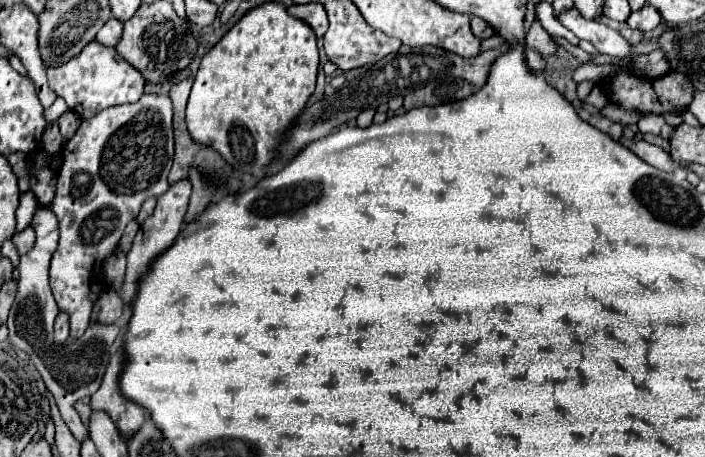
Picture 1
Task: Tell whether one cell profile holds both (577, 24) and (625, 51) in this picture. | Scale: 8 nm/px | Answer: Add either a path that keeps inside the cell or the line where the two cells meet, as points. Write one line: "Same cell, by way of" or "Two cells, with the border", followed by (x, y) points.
Same cell, by way of (615, 38)

